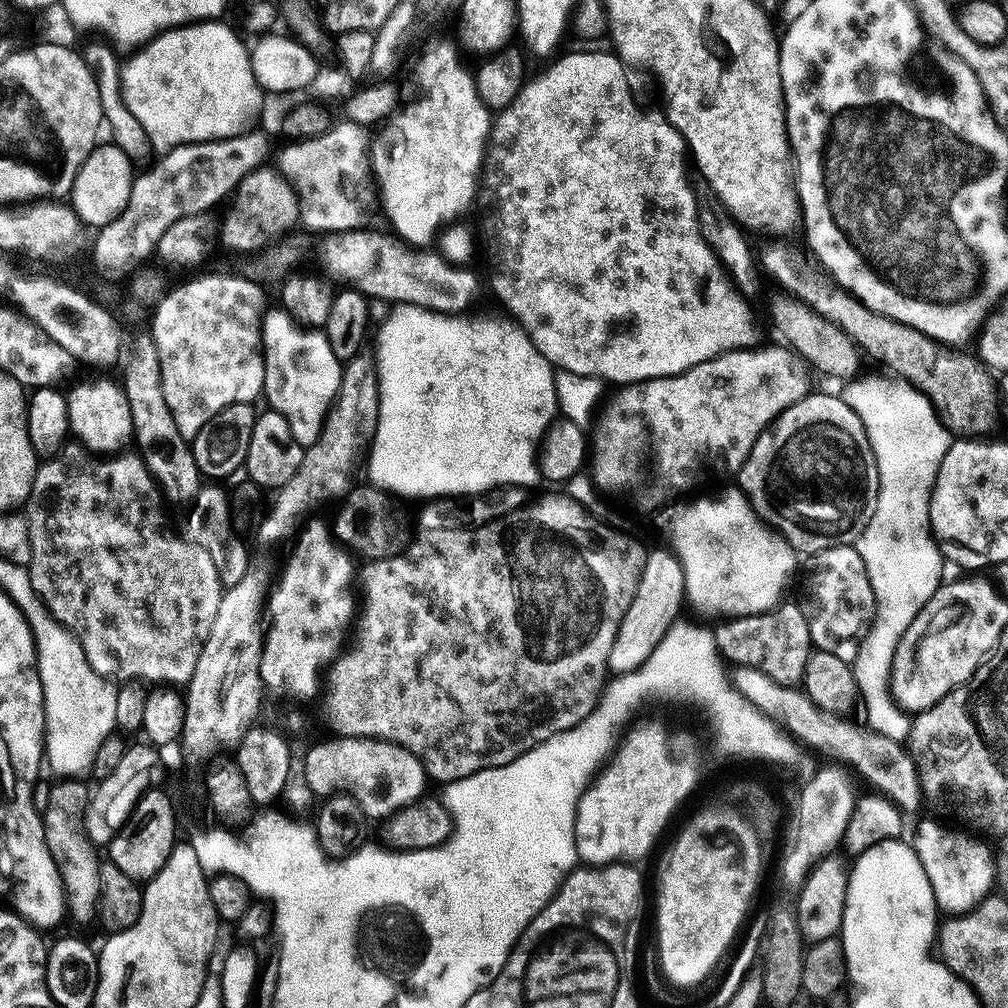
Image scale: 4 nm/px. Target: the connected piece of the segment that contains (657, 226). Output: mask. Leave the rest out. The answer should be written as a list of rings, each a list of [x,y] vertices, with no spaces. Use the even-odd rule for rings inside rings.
[[[608,52],[557,55],[557,60],[545,72],[525,83],[510,106],[495,113],[478,181],[478,208],[480,204],[480,212],[484,215],[484,240],[488,243],[488,280],[492,283],[493,294],[509,312],[505,313],[514,318],[550,365],[579,376],[594,376],[601,382],[613,380],[613,385],[623,386],[654,376],[676,376],[723,352],[751,350],[761,340],[756,316],[744,301],[745,293],[733,284],[727,268],[700,233],[696,196],[692,193],[690,175],[684,169],[686,145],[683,136],[659,107],[647,108],[640,104],[636,88],[628,77],[629,69],[619,56]]]

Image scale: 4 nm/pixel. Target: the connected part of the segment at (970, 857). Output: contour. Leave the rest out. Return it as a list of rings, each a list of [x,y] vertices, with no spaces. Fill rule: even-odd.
[[[932,820],[922,821],[912,845],[923,870],[926,871],[928,885],[934,890],[935,902],[939,911],[947,915],[959,916],[969,913],[995,883],[995,855],[985,845],[985,841],[960,831],[952,832],[942,828]]]

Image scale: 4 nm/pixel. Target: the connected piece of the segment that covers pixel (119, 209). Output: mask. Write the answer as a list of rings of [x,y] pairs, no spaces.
[[[97,143],[86,162],[82,162],[70,193],[70,207],[81,225],[88,227],[89,224],[92,230],[99,230],[122,214],[130,199],[134,179],[132,168],[133,160],[117,144]]]

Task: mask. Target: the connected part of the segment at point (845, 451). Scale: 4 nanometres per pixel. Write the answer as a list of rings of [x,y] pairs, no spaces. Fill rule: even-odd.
[[[826,393],[806,394],[765,428],[740,468],[738,487],[745,499],[797,553],[815,554],[834,546],[855,545],[874,514],[880,493],[878,466],[863,428],[853,428],[832,417]]]

